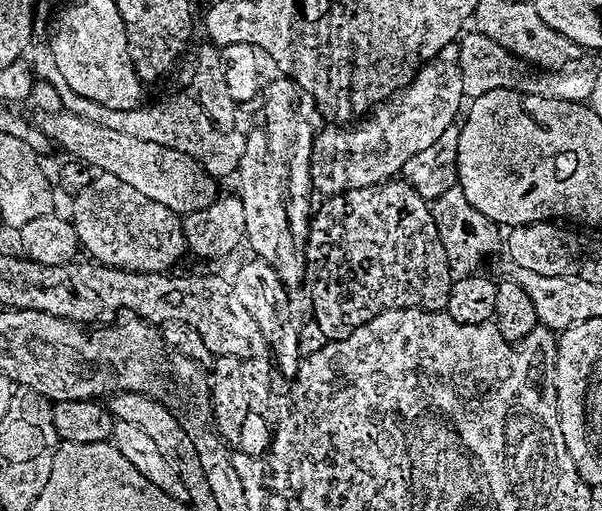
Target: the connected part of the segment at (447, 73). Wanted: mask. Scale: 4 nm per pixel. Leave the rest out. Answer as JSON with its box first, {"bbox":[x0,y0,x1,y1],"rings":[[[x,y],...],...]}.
{"bbox":[311,42,465,196],"rings":[[[452,42],[422,66],[421,71],[400,94],[384,101],[368,116],[362,117],[352,124],[329,124],[333,126],[327,127],[326,130],[324,127],[318,133],[311,152],[311,176],[313,177],[314,191],[321,196],[346,194],[355,188],[367,188],[380,182],[396,179],[410,158],[418,155],[419,152],[426,151],[431,144],[434,144],[435,140],[438,140],[439,136],[443,135],[447,128],[458,121],[465,101],[461,48],[457,42]]]}

